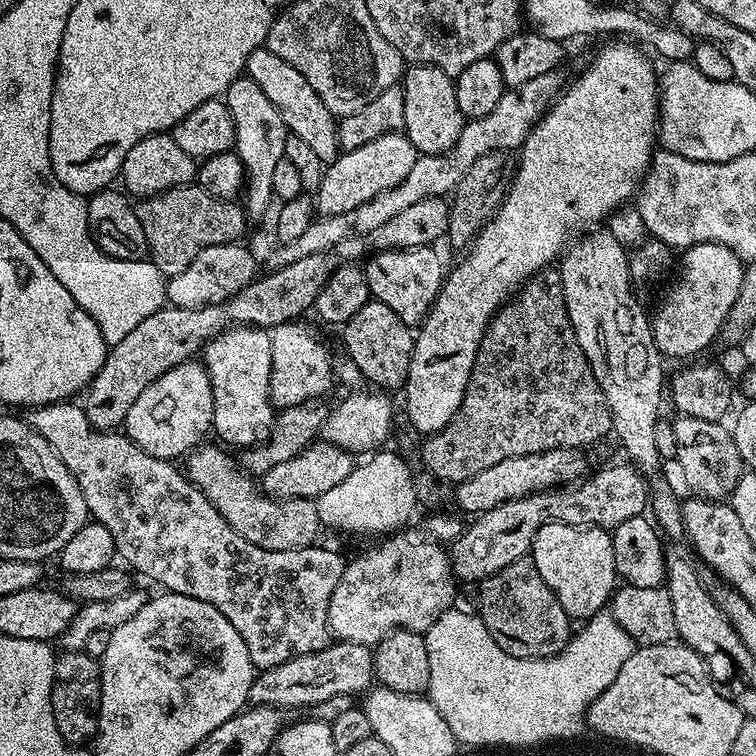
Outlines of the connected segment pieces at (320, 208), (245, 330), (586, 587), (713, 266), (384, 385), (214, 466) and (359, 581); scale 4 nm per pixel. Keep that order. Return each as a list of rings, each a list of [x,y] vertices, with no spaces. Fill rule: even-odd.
[[[403,131],[382,134],[382,138],[374,138],[374,142],[358,146],[358,150],[340,152],[336,159],[323,169],[321,185],[314,193],[315,211],[321,217],[334,216],[346,210],[354,210],[364,202],[370,202],[376,194],[390,190],[390,186],[398,186],[398,182],[402,182],[402,178],[410,174],[417,155],[416,148]]]
[[[233,326],[223,332],[216,333],[202,349],[202,363],[208,369],[208,377],[212,383],[214,394],[214,414],[211,431],[217,432],[223,443],[237,444],[237,449],[251,448],[260,444],[272,432],[274,409],[268,393],[270,386],[270,335],[263,328]]]
[[[565,524],[542,526],[532,543],[530,559],[538,566],[542,582],[546,582],[546,586],[554,590],[554,598],[562,602],[562,610],[576,622],[587,621],[595,612],[605,611],[618,587],[612,533],[606,528],[579,528]]]
[[[700,243],[694,247],[685,249],[679,257],[676,271],[678,270],[670,288],[664,298],[651,315],[652,333],[655,338],[655,345],[665,359],[686,358],[685,360],[697,357],[698,352],[706,349],[723,331],[726,314],[734,304],[738,296],[738,289],[741,285],[743,261],[736,256],[732,250],[718,243]]]
[[[369,299],[368,304],[362,306],[362,310],[358,310],[358,314],[354,314],[348,324],[343,325],[342,332],[343,351],[354,362],[354,366],[362,370],[369,385],[380,390],[403,389],[404,383],[408,381],[414,332],[402,322],[402,318],[398,318],[398,314],[394,314],[394,310],[390,310],[390,306]]]
[[[205,443],[188,453],[186,475],[202,494],[226,518],[226,522],[246,542],[262,546],[262,550],[302,550],[317,543],[316,535],[322,532],[315,500],[290,498],[277,500],[275,496],[265,496],[257,481],[241,470],[235,463],[228,461],[223,447]],[[205,447],[205,448],[204,448]]]
[[[400,530],[381,539],[384,541],[377,548],[372,548],[345,563],[342,578],[338,586],[334,586],[334,594],[330,594],[328,607],[328,631],[337,641],[375,646],[381,638],[398,628],[423,634],[430,626],[434,626],[434,622],[442,613],[455,605],[452,603],[456,600],[458,581],[452,573],[449,553],[436,541],[425,538],[419,531],[408,531]]]

